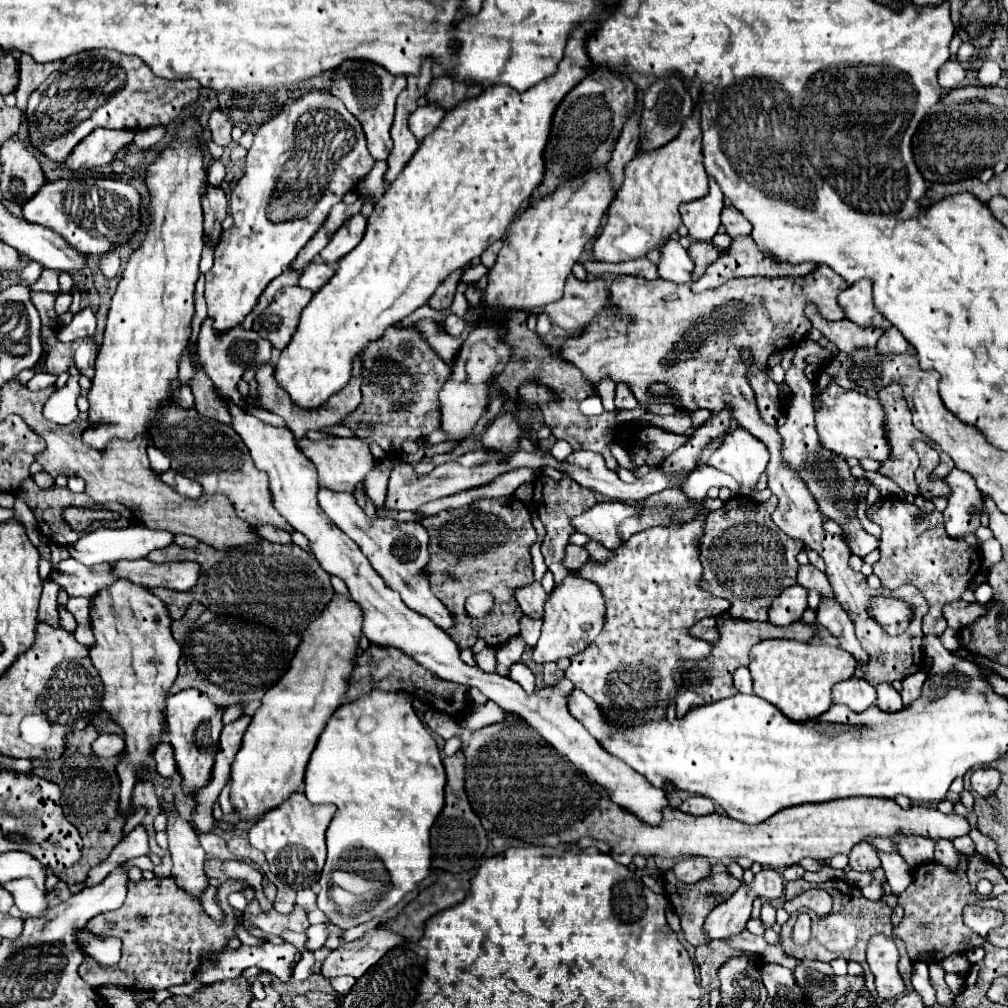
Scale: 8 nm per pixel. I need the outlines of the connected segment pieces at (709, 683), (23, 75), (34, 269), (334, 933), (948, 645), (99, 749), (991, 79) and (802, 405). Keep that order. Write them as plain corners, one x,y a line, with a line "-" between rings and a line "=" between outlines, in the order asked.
728,614
716,618
716,628
720,634
720,640
712,644
712,654
700,662
686,662
676,670
676,716
684,716
690,708
702,706
708,702
716,702
722,698
730,698
736,694
736,688
732,684
732,674
740,666
748,666
748,654
750,648
762,640
770,638
786,638
786,640
798,640
798,642
808,642
814,634
814,626
804,624
804,622
794,622
788,626
772,626
770,622
750,622
750,620
736,620
730,618
=
22,54
20,56
20,86
16,90
16,108
18,110
26,110
26,102
30,98
30,94
48,78
48,74
52,74
56,68
60,66
60,60
56,62
48,62
48,64
40,64
34,62
30,56
=
30,262
22,272
20,272
20,280
24,285
32,286
38,278
40,278
40,272
42,272
42,268
40,268
40,264
38,262
=
330,922
328,928
330,928
330,932
328,932
328,938
326,938
324,948
336,950
340,946
340,940
342,940
342,930
338,930
338,926
332,926
332,922
=
947,627
945,632
939,636
941,643
949,651
955,650
960,646
958,633
950,627
=
100,734
98,740
94,742
94,752
98,756
110,758
110,756
120,756
124,752
124,740
116,734
=
985,60
978,71
978,80
984,86
994,86
1000,79
1002,71
999,65
991,60
=
808,340
804,342
802,346
798,346
796,350
796,358
792,362
792,368
786,372
786,384
790,386
792,390
792,396
790,396
790,406
786,410
786,424
778,428
780,436
782,436
782,454
788,454
788,464
792,468
798,470
798,474
802,476
802,480
806,482
808,490
812,492
820,512
838,522
842,526
842,530
846,534
850,534
848,540
848,546
852,550
852,554
864,558
866,554
870,554
872,550
878,548
878,540
874,536
870,536
860,520
856,518
856,508
854,508
854,502
852,502
852,496
854,496
854,482
856,478
850,474
850,466
838,458
836,454
824,450
818,442
818,434
816,434
816,424
814,424
814,404
812,404
812,394
814,394
814,384
804,376
804,368
806,368
806,362
804,362
804,356
806,354
816,354
818,350
822,350
816,342

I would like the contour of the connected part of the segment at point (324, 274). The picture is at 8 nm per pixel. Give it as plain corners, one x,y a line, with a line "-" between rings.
312,262
304,268
304,272
300,276
300,286
310,288
312,292
318,292
334,276
334,272
336,272
336,268
332,264

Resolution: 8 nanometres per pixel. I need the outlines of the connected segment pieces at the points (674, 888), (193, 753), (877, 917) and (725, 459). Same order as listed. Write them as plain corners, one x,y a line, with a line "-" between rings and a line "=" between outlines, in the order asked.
672,870
664,874
664,890
676,914
680,916
686,940
694,946
700,946
704,942
704,930
702,930
704,918
716,906
716,900
706,900
706,904
702,904
702,888
682,884
672,874
=
188,688
166,700
164,716
168,722
168,738
174,748
176,770
182,776
182,792
186,796
194,796
196,790
204,788
212,778
212,762
222,730
222,708
212,704
212,700
200,690
=
840,878
828,880
828,882
824,882
824,884
816,886
816,888
824,888
826,892
832,894
832,898
836,900
832,912
850,914
850,916
856,918
860,932
858,932
858,944
856,944
850,960
866,966
864,952
866,952
866,944
868,944
870,936
876,934
876,932
884,932
884,934
892,932
892,922
890,922
892,908
888,904
884,904
884,902
866,900
862,896
860,888
850,886
=
736,426
728,430
728,438
724,438
720,448
708,458
708,466
734,476
742,486
742,494
750,494
766,470
768,460
770,454
764,442
748,434
742,426

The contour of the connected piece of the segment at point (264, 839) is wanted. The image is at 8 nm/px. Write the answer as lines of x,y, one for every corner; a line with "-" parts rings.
294,792
284,804
264,814
248,832
250,844
264,852
272,874
276,874
292,890
314,888
318,884
324,860
326,844
324,834
336,812
334,804
312,804
300,792

